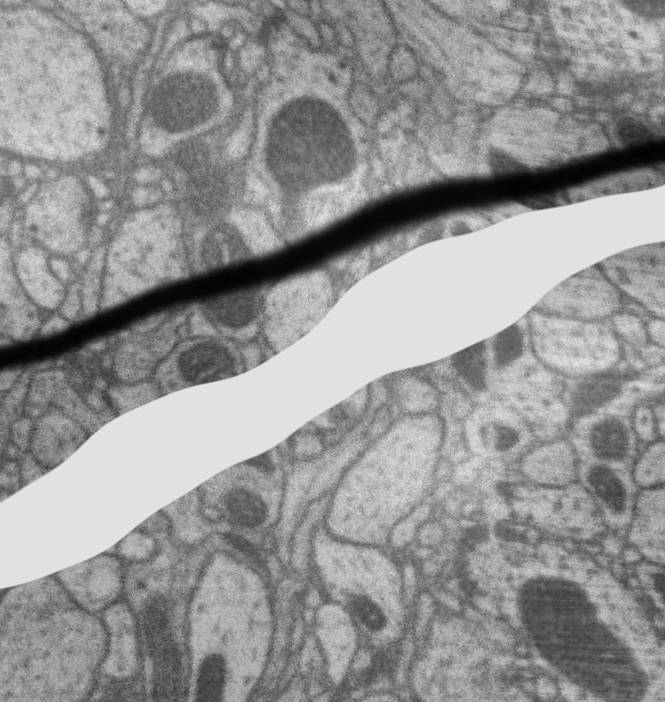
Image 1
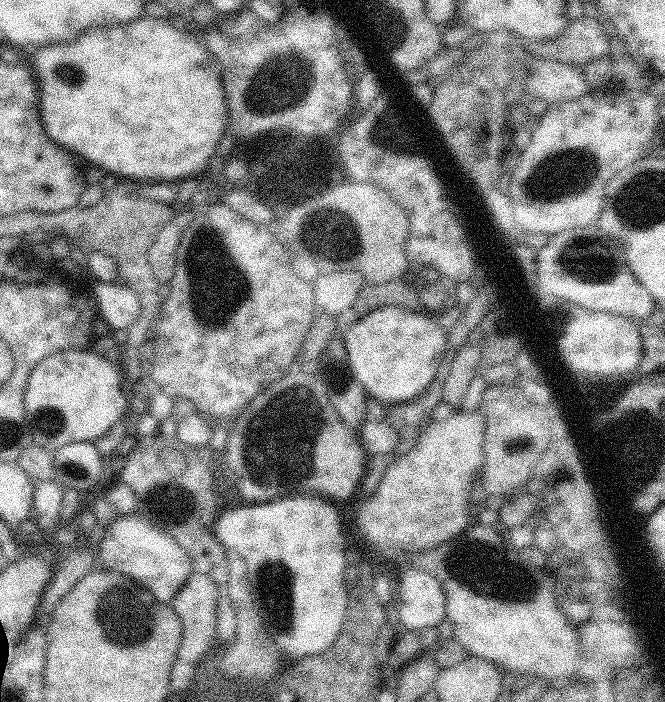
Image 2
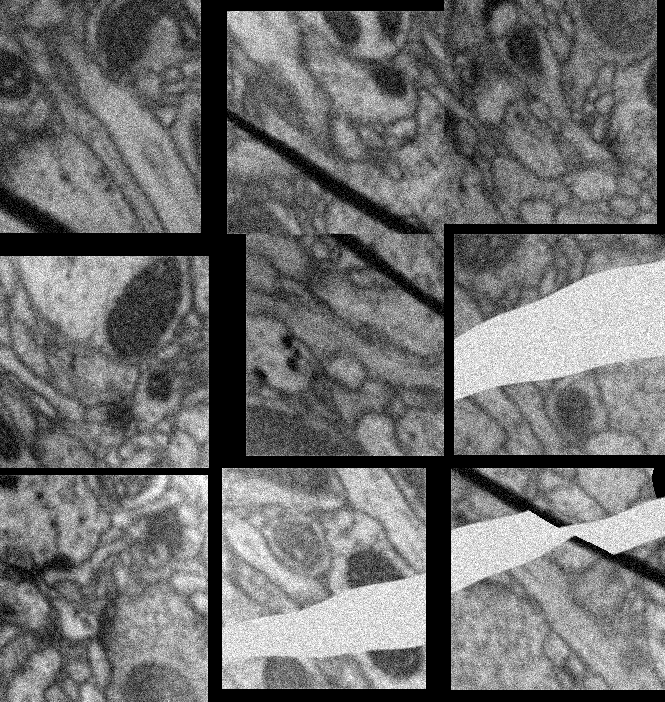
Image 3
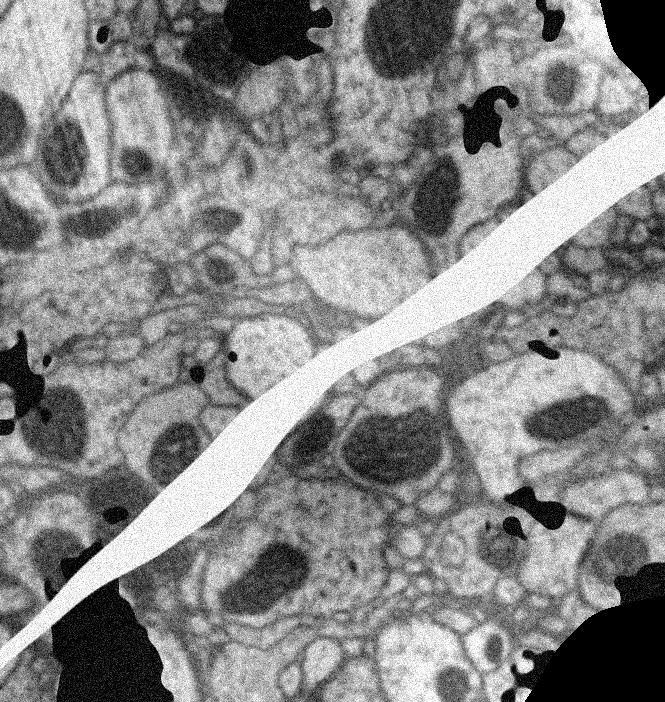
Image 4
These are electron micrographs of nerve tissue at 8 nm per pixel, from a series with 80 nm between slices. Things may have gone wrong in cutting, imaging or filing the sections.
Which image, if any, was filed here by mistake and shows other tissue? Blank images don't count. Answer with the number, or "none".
3

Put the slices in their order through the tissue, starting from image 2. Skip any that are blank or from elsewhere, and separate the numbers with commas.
2, 4, 1

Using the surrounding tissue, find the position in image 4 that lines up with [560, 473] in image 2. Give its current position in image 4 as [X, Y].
[332, 165]

